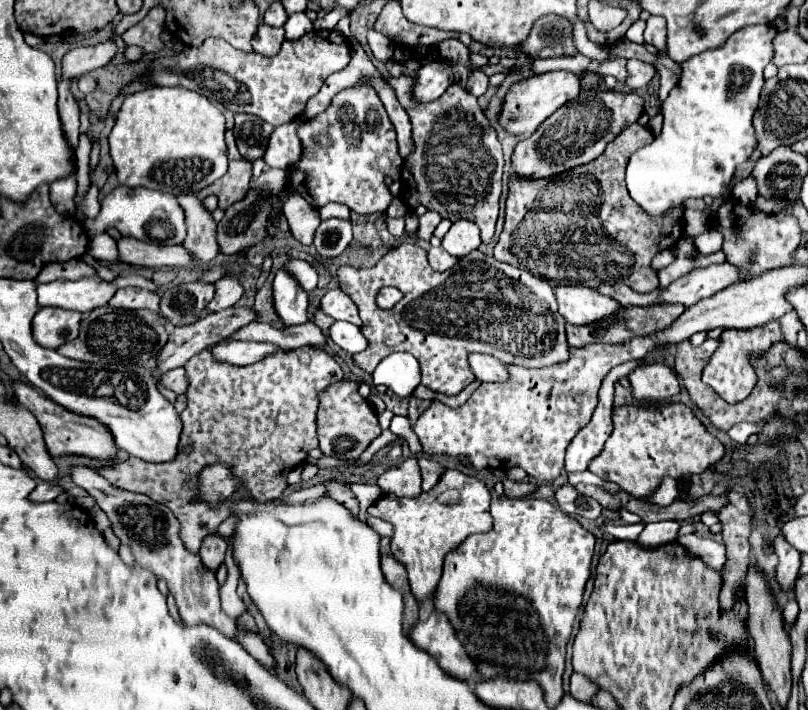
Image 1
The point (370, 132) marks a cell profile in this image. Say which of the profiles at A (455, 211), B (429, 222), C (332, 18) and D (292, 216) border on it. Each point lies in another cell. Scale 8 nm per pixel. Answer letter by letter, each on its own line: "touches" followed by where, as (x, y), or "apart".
A: touches (400, 169)
B: apart
C: apart
D: touches (309, 203)

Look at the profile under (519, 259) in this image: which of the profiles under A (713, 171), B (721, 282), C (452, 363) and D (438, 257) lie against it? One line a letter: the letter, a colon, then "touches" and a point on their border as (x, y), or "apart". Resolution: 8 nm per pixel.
A: touches (630, 194)
B: touches (630, 287)
C: touches (524, 268)
D: apart

